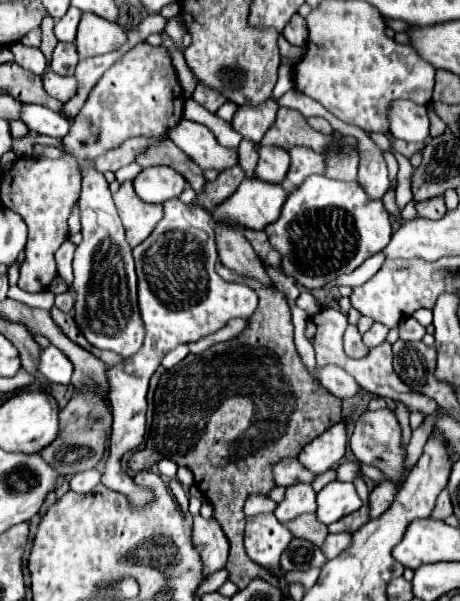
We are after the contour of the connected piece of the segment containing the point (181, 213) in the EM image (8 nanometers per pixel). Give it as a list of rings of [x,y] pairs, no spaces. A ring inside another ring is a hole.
[[[167,199],[163,209],[165,217],[157,223],[151,235],[133,249],[139,277],[139,309],[147,331],[145,343],[133,357],[115,367],[107,367],[113,427],[101,483],[113,491],[125,493],[135,507],[143,507],[143,503],[153,499],[153,495],[143,487],[135,487],[133,479],[121,469],[119,459],[125,451],[135,449],[143,441],[147,411],[145,395],[149,379],[159,367],[163,355],[177,345],[187,345],[219,331],[229,319],[247,319],[257,309],[257,295],[251,287],[243,283],[227,283],[215,273],[217,249],[209,213],[195,203],[185,205],[179,199]]]

